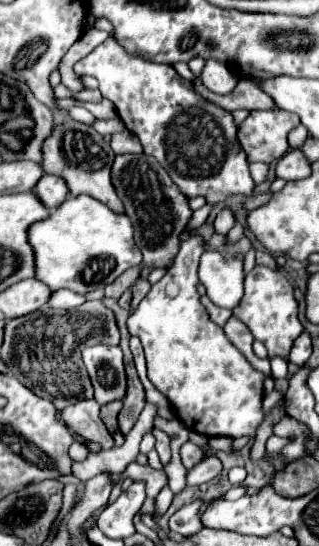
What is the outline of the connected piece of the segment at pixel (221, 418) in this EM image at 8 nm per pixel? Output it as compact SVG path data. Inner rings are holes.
M192 235L182 241L174 265L152 285L138 309L128 317L128 331L140 337L148 363L148 377L170 399L178 419L206 437L254 437L264 421L262 399L266 375L256 371L228 341L222 327L210 321L196 291L198 261L204 239Z

